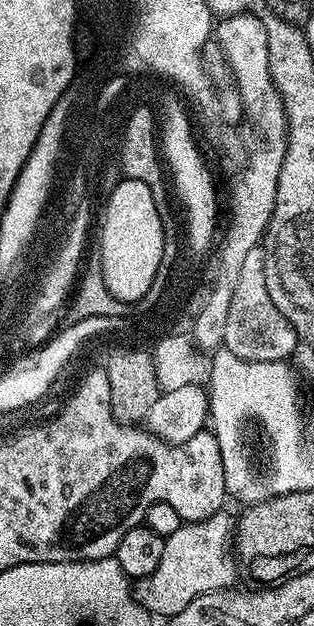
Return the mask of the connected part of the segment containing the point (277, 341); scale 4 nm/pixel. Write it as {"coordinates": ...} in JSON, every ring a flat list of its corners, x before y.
{"coordinates":[[262,247,249,250,245,258,245,267,241,269,234,282,230,289,230,299,226,301,227,315,222,321,225,326,222,347,237,354,237,358,249,362,290,361,295,355,295,331,285,314,281,314,277,306,273,306,273,298,269,298,269,286,265,284,265,258]]}

